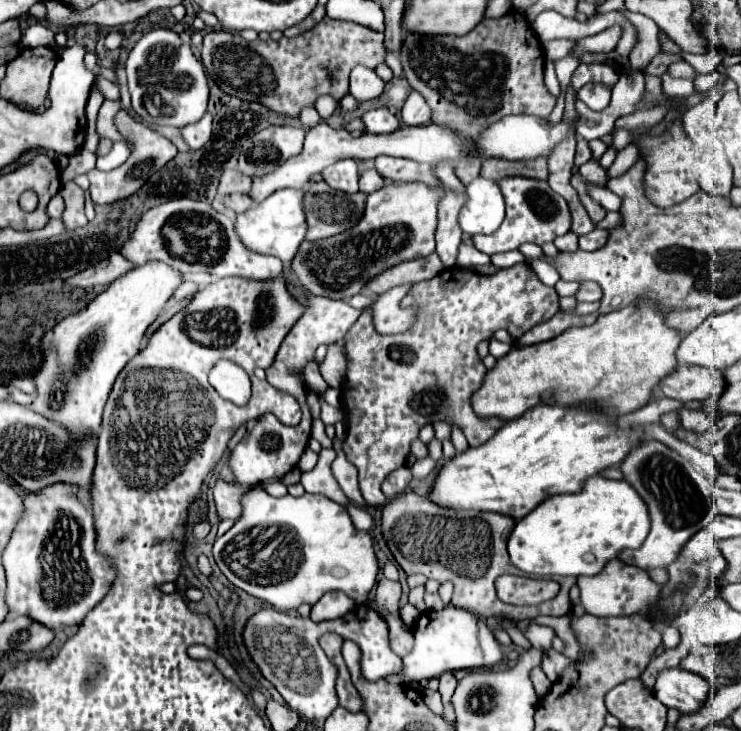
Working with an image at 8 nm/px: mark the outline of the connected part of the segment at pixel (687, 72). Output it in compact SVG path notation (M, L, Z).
M679 60L679 62L675 62L675 64L671 64L669 66L669 70L667 70L673 78L689 78L689 80L695 80L695 70L693 68L689 68L689 64L687 62L683 62L683 60Z

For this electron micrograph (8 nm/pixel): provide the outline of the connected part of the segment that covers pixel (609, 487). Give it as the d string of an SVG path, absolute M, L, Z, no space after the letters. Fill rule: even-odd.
M593 476L581 492L551 496L521 518L507 542L513 566L527 574L593 576L625 548L637 548L649 534L645 502L625 480Z

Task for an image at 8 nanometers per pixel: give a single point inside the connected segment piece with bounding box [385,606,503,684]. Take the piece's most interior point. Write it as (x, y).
(452, 639)

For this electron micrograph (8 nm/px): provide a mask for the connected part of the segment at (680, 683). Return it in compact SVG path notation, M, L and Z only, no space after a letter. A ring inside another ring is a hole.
M665 668L657 674L655 696L669 708L691 714L701 708L701 702L709 698L711 684L699 674L691 674L683 668Z

